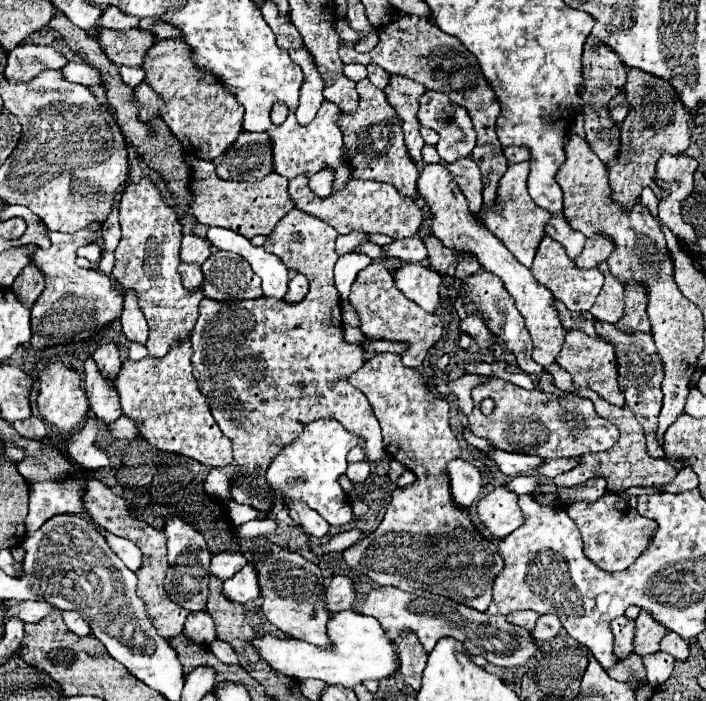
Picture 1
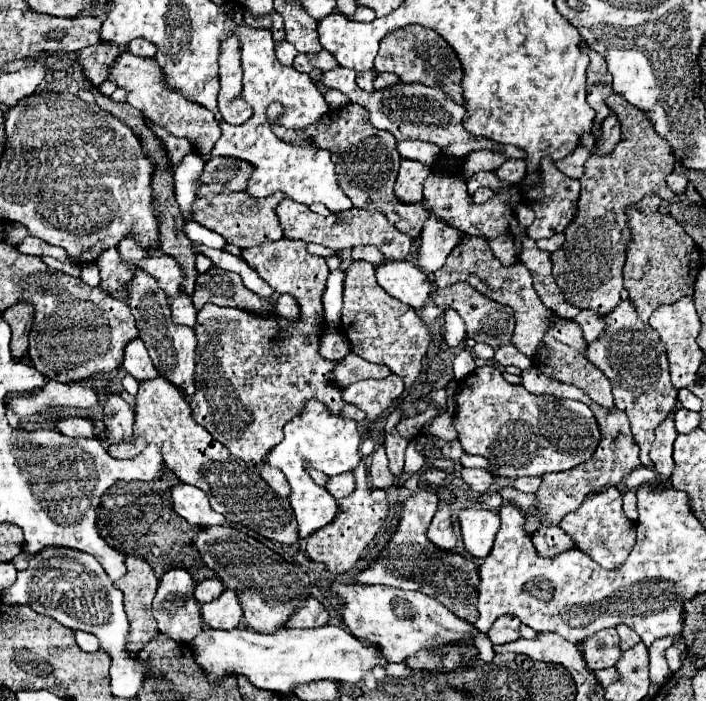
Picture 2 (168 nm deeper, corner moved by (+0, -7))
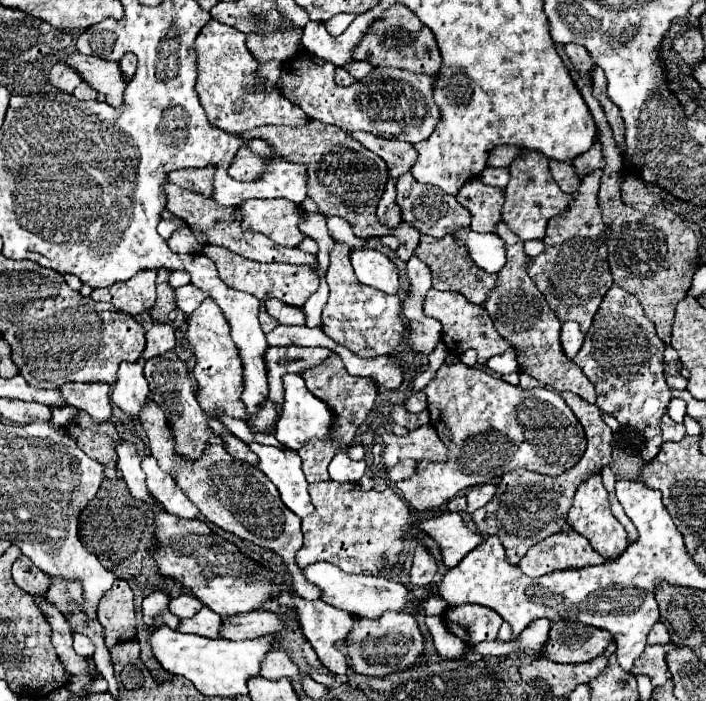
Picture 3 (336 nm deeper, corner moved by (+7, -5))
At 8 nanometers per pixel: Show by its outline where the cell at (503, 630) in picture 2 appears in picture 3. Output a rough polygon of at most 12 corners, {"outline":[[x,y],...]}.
{"outline":[[479,605],[451,607],[443,621],[467,645],[497,639],[503,617]]}

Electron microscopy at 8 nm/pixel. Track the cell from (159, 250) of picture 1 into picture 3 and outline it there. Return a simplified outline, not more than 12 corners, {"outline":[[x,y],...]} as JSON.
{"outline":[[171,349],[145,361],[151,397],[167,413],[175,451],[201,457],[207,417]]}

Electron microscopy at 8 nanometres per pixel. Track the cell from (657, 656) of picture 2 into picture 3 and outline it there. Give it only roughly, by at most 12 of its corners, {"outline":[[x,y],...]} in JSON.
{"outline":[[661,621],[651,629],[647,643],[671,643],[669,631]]}

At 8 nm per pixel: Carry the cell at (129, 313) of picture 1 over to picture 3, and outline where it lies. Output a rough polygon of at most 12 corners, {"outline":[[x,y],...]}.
{"outline":[[139,361],[119,365],[111,401],[135,419],[149,385]]}

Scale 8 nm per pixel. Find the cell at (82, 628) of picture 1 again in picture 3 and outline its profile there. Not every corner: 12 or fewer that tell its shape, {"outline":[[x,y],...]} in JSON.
{"outline":[[81,633],[73,635],[75,653],[91,657],[95,651],[91,639]]}

